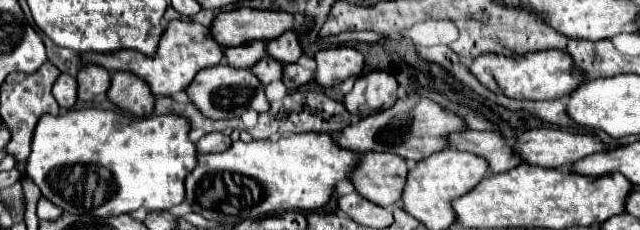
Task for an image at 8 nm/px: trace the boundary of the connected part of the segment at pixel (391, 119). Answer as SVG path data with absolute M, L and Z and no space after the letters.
M413 94L407 96L405 100L397 100L397 104L389 110L371 114L355 124L349 124L345 130L341 130L337 142L355 154L391 152L405 158L409 166L415 166L419 160L425 160L433 152L449 148L449 140L447 140L449 134L463 130L465 130L465 122L455 112L439 106L429 98Z

